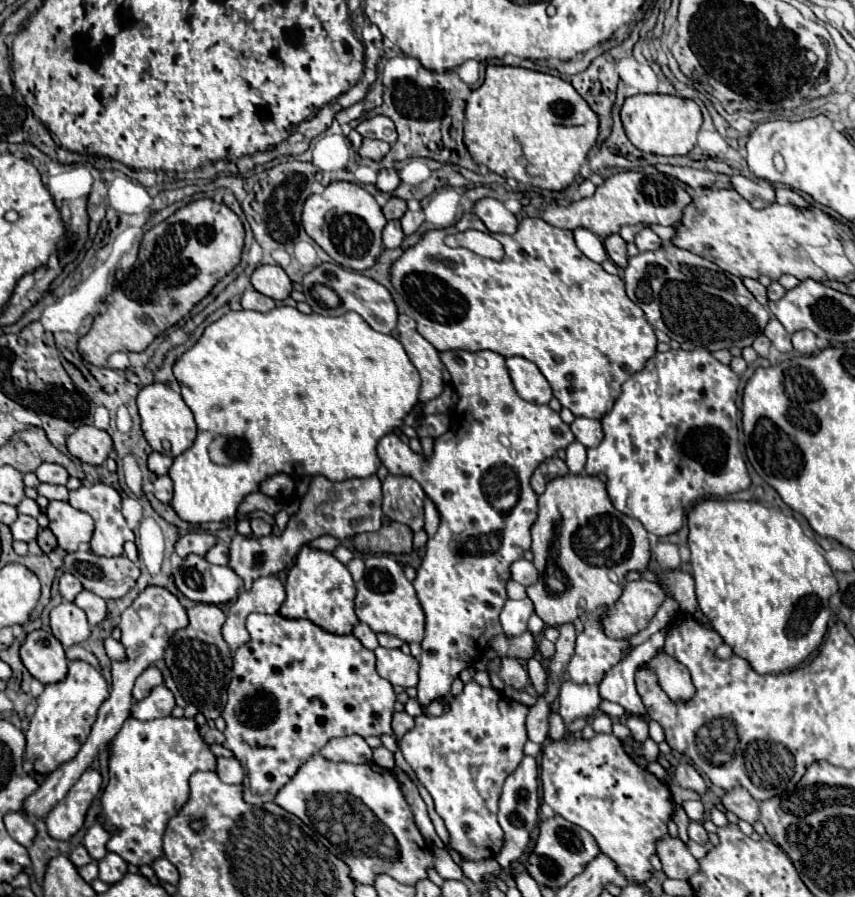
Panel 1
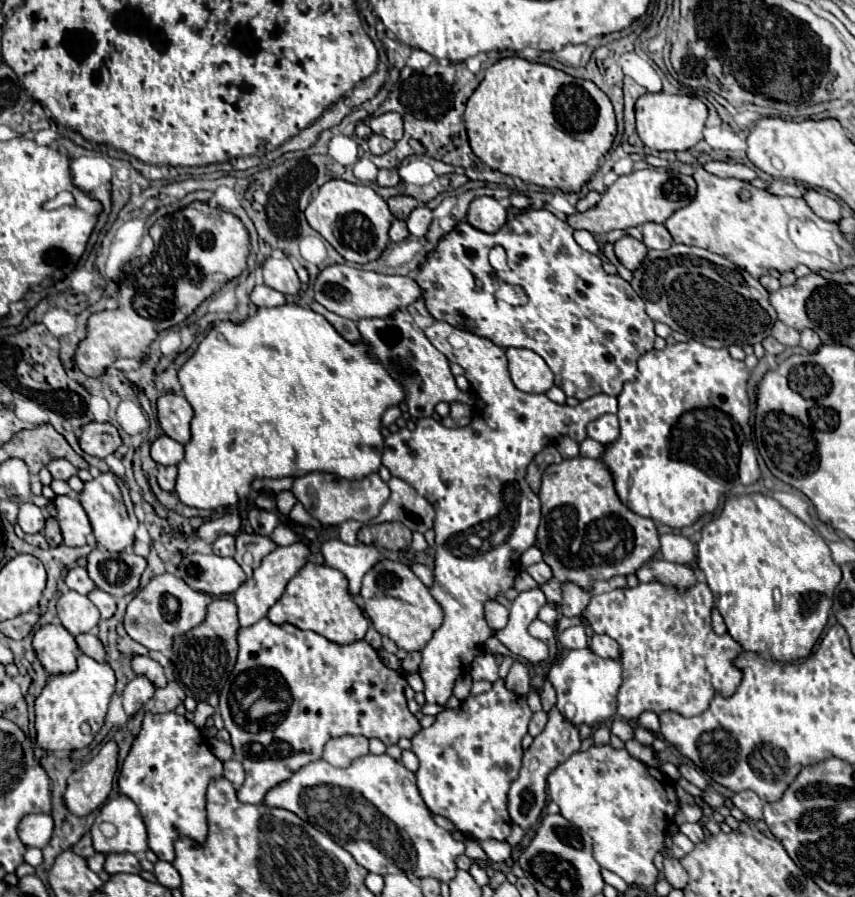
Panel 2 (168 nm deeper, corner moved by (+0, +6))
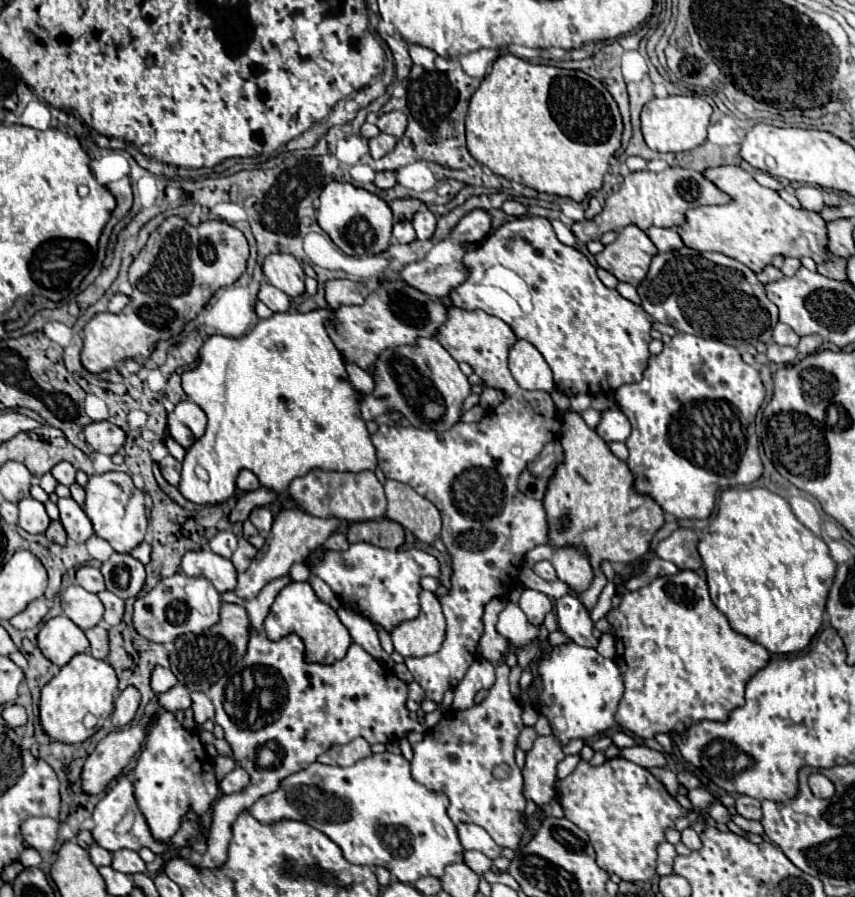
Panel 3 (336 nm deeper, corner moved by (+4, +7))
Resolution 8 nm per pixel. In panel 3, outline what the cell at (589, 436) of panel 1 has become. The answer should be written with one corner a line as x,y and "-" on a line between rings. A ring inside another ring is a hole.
604,411
596,433
608,443
626,441
630,435
630,421
622,411

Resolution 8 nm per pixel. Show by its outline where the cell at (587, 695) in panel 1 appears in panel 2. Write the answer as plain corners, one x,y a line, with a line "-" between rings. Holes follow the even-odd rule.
588,648
570,650
550,668
548,680
558,694
556,708
560,708
560,712
564,712
572,724
598,726
616,712
616,694
622,684
622,664
620,660
604,660
592,654

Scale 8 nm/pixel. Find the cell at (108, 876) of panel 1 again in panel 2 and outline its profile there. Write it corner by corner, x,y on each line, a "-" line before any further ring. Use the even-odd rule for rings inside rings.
112,852
106,856
106,862
104,862
104,870
108,874
118,874
118,872
132,872
132,874
138,874
142,868
138,864
138,858
134,854
118,854
118,852

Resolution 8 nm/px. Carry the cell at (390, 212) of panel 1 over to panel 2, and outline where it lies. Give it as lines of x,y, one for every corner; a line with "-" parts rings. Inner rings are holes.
406,194
388,198
388,208
390,208
390,212
392,212
398,220
406,220
408,214
410,214
416,206
418,206
418,202
416,202
412,196
406,196

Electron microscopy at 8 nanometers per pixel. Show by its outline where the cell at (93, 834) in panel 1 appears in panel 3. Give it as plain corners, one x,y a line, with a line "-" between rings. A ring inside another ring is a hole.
130,775
118,777
116,785
114,785
114,787
100,799
100,803
96,805
96,811
94,811
92,819
96,821
96,827
92,829
94,841
96,841
100,847
104,847
104,849
108,849
108,851
112,851
112,853
118,851
118,849
140,851
142,847
148,847
148,849
152,849
154,853
162,855
162,853
166,853
166,851
170,851
170,849
184,849
184,847
188,847
188,841
190,841
194,835
202,833
202,825
198,823
198,815
192,813
192,811
188,811
188,813
182,817
180,829
178,829
168,841
160,841
160,839
156,841
154,835
152,835
152,831
150,831
150,827
148,827
148,823
146,823
146,817
142,815
142,811
140,811
138,805
136,805
134,787
132,787

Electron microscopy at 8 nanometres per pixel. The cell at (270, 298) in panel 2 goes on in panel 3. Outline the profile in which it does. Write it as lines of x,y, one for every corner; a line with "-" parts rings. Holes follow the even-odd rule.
264,283
260,287
260,293
258,293
258,299
270,307
274,313
284,313
284,311
290,311
290,297
286,293
282,293
280,289
276,289
274,285
270,283

